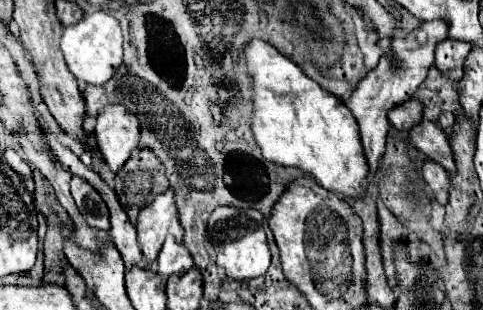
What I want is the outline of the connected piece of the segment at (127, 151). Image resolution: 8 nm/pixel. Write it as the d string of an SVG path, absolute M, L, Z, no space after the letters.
M106 105L98 113L94 139L102 161L112 173L118 173L140 141L138 119L122 105Z

